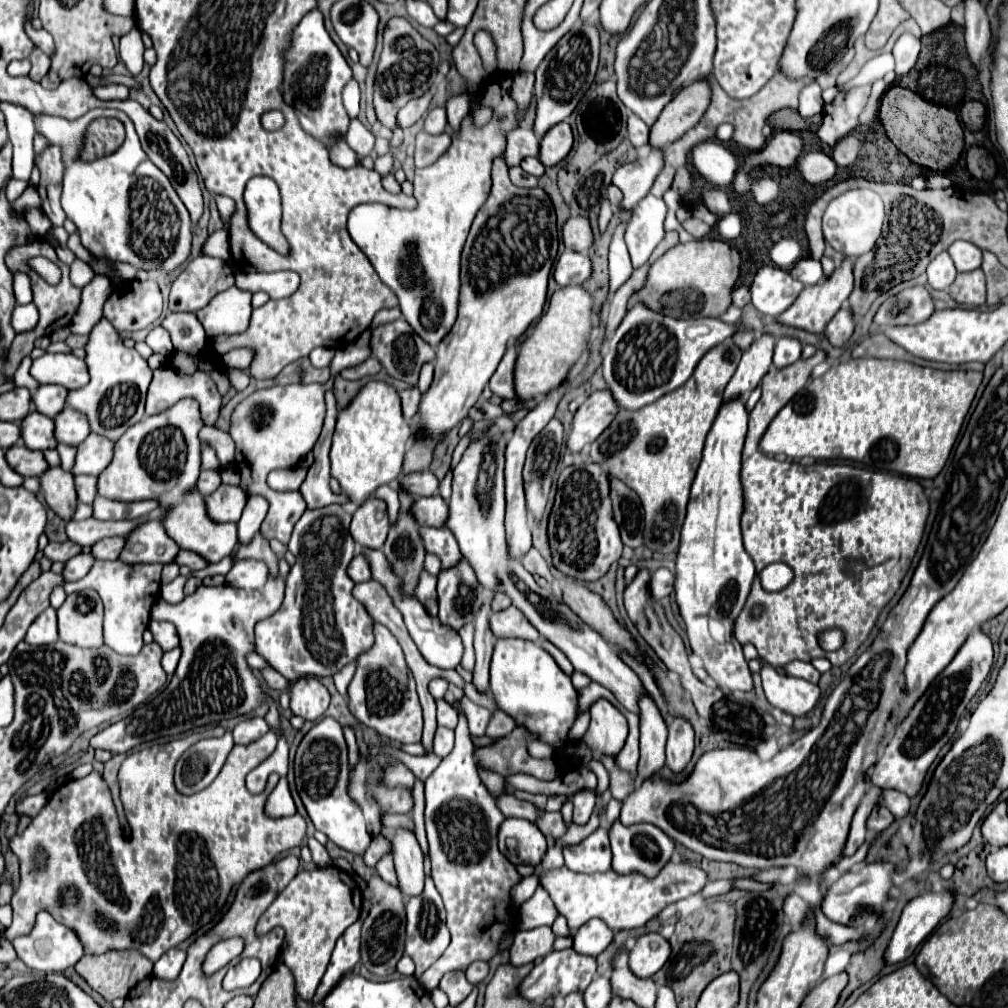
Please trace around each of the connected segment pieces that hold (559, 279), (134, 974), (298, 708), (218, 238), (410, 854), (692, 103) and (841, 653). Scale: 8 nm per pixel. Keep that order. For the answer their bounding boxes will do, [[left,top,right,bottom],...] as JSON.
[[554,251,592,287],[74,949,152,1001],[290,677,330,721],[202,229,230,261],[392,827,424,897],[650,79,712,149],[734,351,930,667]]

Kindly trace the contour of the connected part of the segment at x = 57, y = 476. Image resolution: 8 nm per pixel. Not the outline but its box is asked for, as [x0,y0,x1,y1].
[40,467,78,521]

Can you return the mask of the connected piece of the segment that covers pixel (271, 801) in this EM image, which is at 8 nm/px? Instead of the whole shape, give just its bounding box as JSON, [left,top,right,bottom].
[266,777,296,817]

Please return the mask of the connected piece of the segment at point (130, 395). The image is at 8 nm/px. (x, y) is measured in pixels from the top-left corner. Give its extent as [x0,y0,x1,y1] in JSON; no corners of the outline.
[66,317,152,441]

